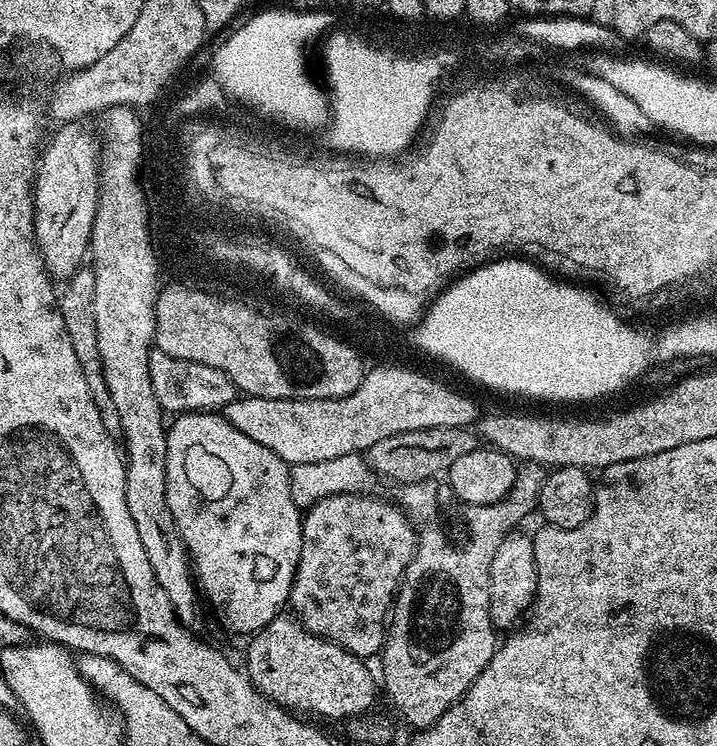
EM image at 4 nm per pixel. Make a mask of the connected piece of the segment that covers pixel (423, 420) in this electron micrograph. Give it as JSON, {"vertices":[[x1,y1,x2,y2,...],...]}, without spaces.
{"vertices":[[392,362,370,370,370,374,362,378,358,390,346,398,283,400,244,394,230,402,222,415,235,428,242,430,246,438,262,442,266,450,274,450,274,454,278,454,278,458,282,458,289,466,302,462,326,462,326,458,338,458,351,452,364,454,370,446,374,446,374,442,382,442,382,438,390,438,399,432,427,428,467,428,477,423,476,404,470,397,447,388,442,381,432,376,423,376,412,368,399,368,397,364]]}

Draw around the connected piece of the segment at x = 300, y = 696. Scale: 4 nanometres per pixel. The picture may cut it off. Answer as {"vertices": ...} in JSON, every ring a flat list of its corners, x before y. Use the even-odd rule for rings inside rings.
{"vertices":[[281,614,275,616,262,631,255,633,255,635,249,639,252,641,248,644,248,668,246,667,246,675,248,679,251,680,254,687,256,687,265,698,276,703,279,708,285,708,287,712,299,714,304,718,312,718,308,716,321,716,324,720,337,720,337,722,343,722,350,716,356,716,359,712,369,711,369,709,375,705,372,703,376,700,376,692,378,696,378,680,377,677,376,680,372,677,371,670,364,665,367,663,365,663,361,657,347,652,342,646,338,646,334,642,324,640,322,637,314,635,310,630,306,630,302,627,299,620,293,618,291,615,288,615,289,617,287,615,288,614]]}

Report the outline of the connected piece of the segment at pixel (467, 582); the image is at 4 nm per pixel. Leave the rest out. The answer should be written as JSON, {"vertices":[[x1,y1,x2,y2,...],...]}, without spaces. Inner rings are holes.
{"vertices":[[525,463,523,467,517,471,514,478,514,486,508,492,508,497,505,500,499,500,494,504,486,506,467,505,464,511,464,525,456,532,456,540,447,540,438,529,432,528,436,526,428,526,425,532,421,531,418,536,416,553,412,555,412,561,406,566,404,578,400,582,400,588,396,592,396,599,392,602,392,611,390,613,390,623,386,629,384,638,384,647,382,649,382,657,384,656,384,680,382,676,382,692,388,695,388,700,392,703,391,711,395,713,401,721,405,720,408,724,413,724,413,729,423,730,428,728,434,722,438,722,438,718,442,718,442,714,446,714,446,710,450,710,450,706,454,706,464,697,466,690,470,690,470,686,478,678,478,674,482,674,482,670,486,670,486,666,490,662,490,658,498,647,498,629,492,623,490,618,490,562,494,562,494,553,498,551,498,546,504,540,505,536,509,535,531,512,537,511,540,503,540,491,544,485,546,472,539,464]]}

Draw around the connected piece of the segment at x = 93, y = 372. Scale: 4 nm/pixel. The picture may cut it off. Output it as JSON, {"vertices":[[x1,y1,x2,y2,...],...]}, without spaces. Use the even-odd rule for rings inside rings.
{"vertices":[[81,266,70,279,63,281,58,292,58,303,66,322,66,334,70,334,74,354,78,354,78,366,82,366,82,374,86,374,90,398,94,398,94,406,98,406,98,414,102,414,106,430,113,434,119,433,118,410,114,410,114,401,110,398,110,389,106,386,106,378,102,372,102,358,98,354,98,326,94,322,94,274,91,267]]}

